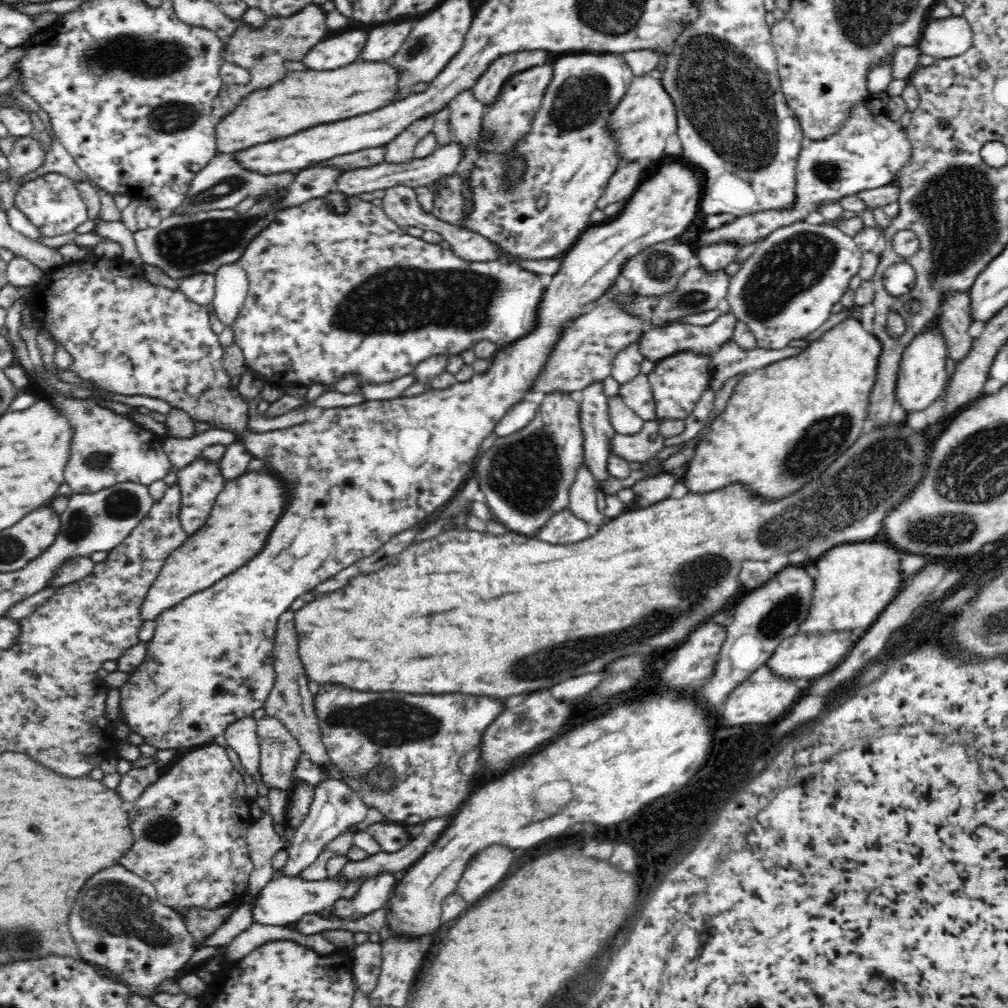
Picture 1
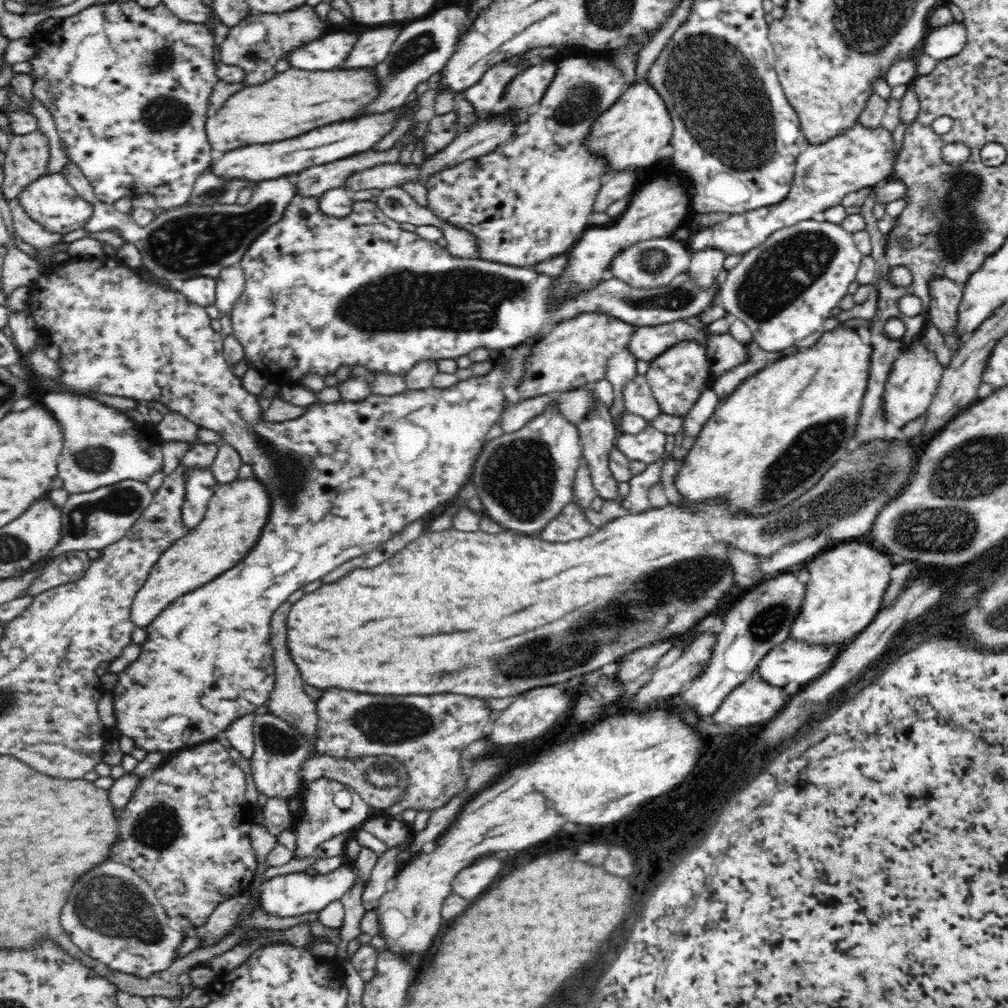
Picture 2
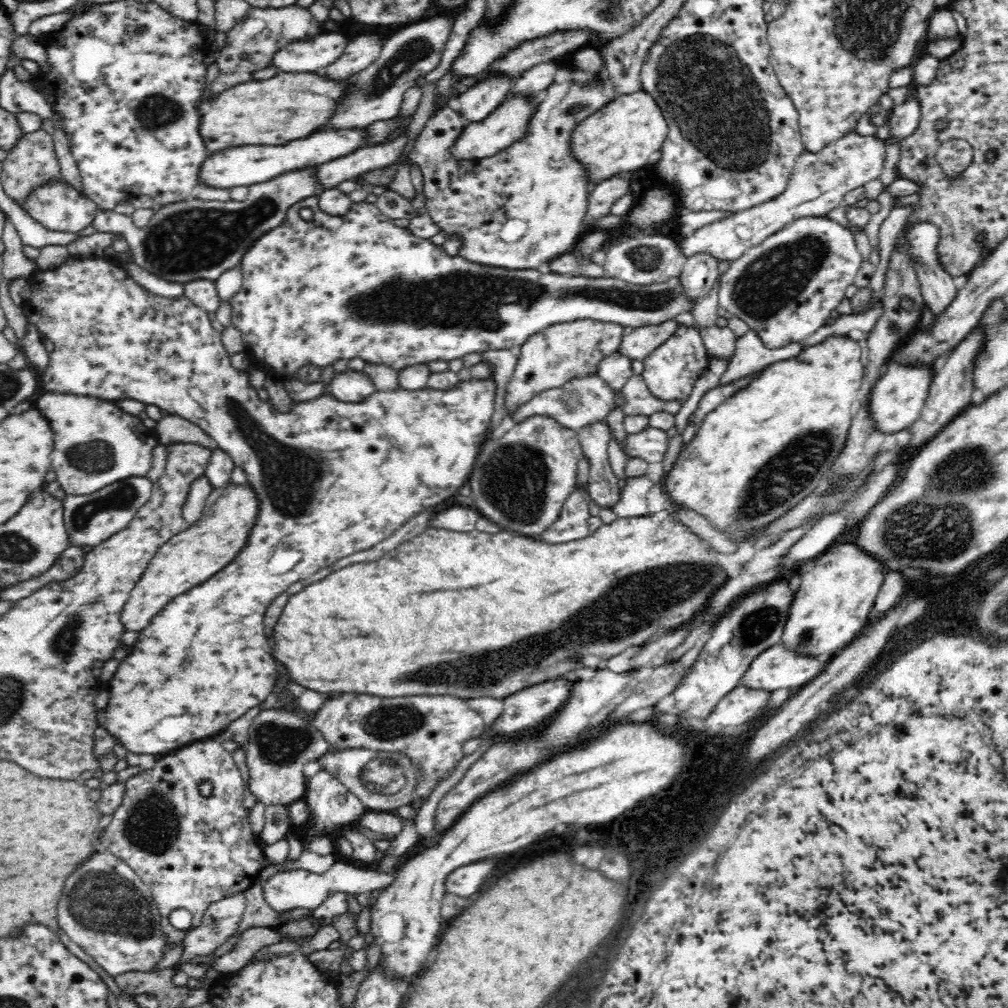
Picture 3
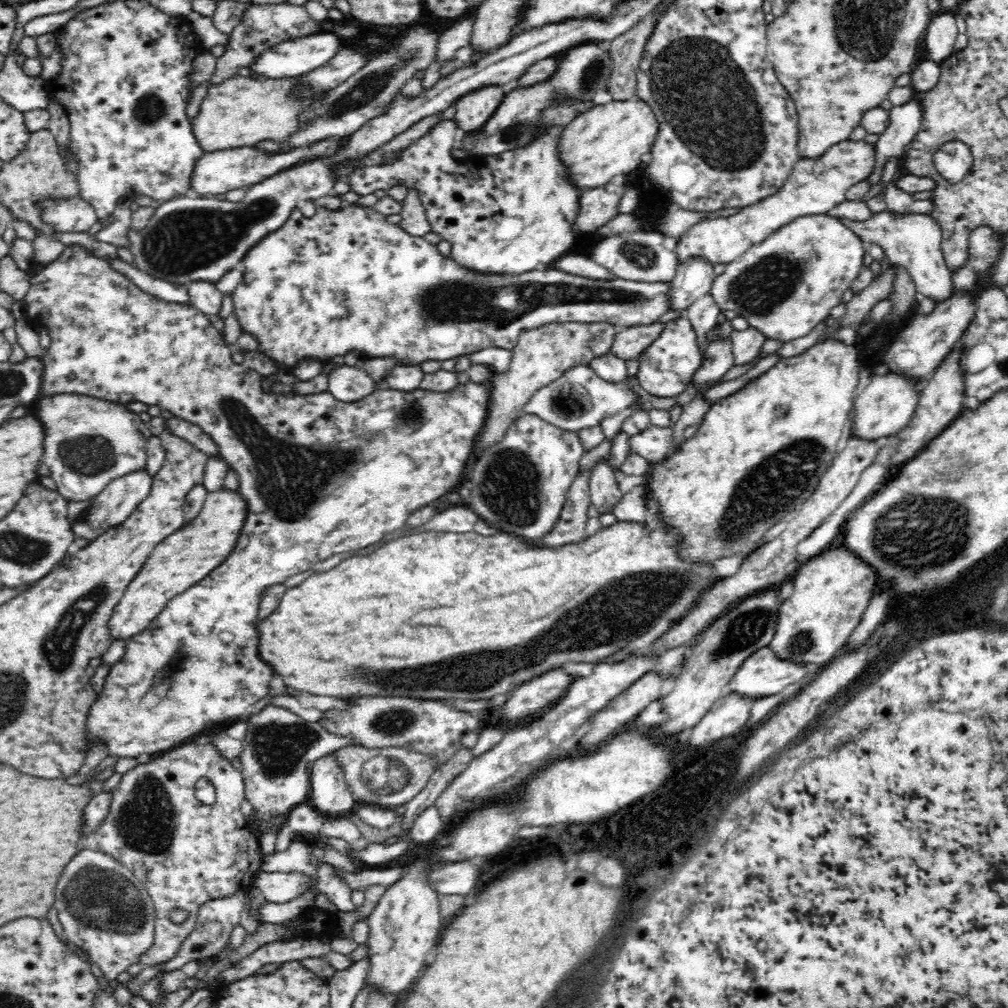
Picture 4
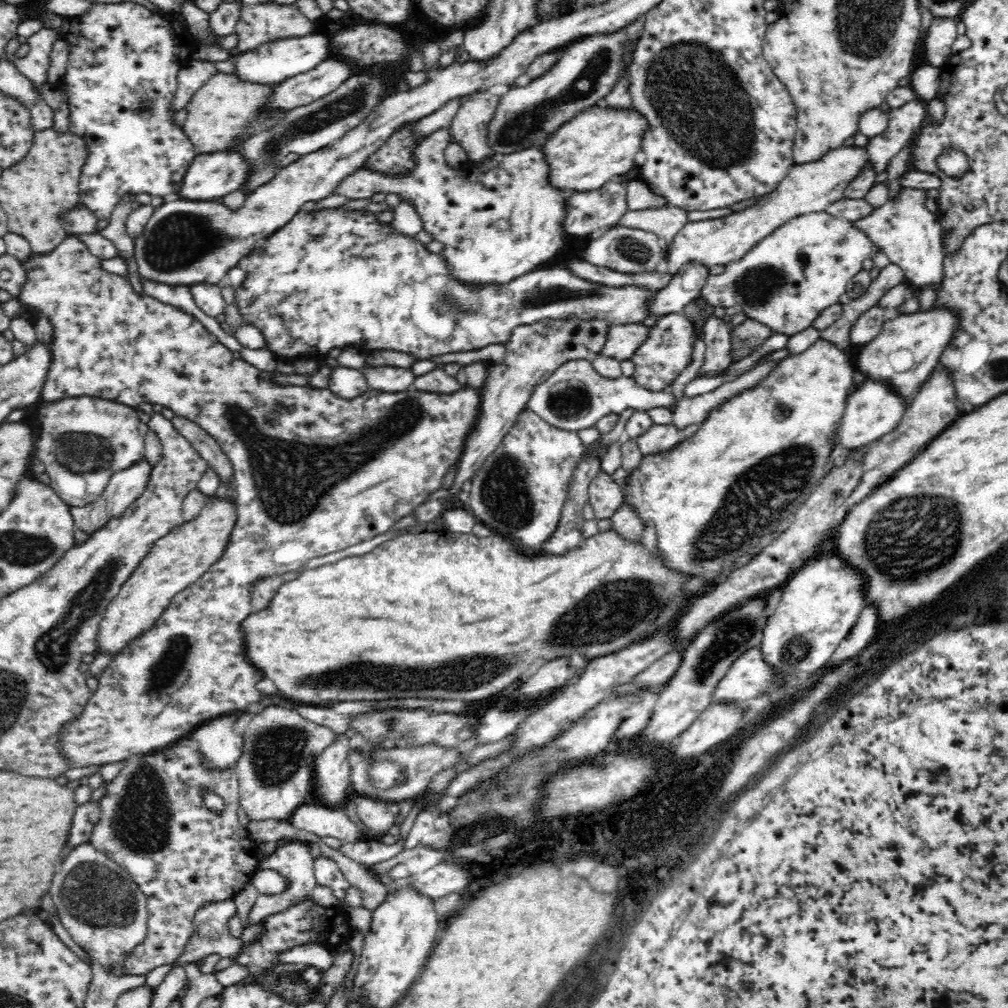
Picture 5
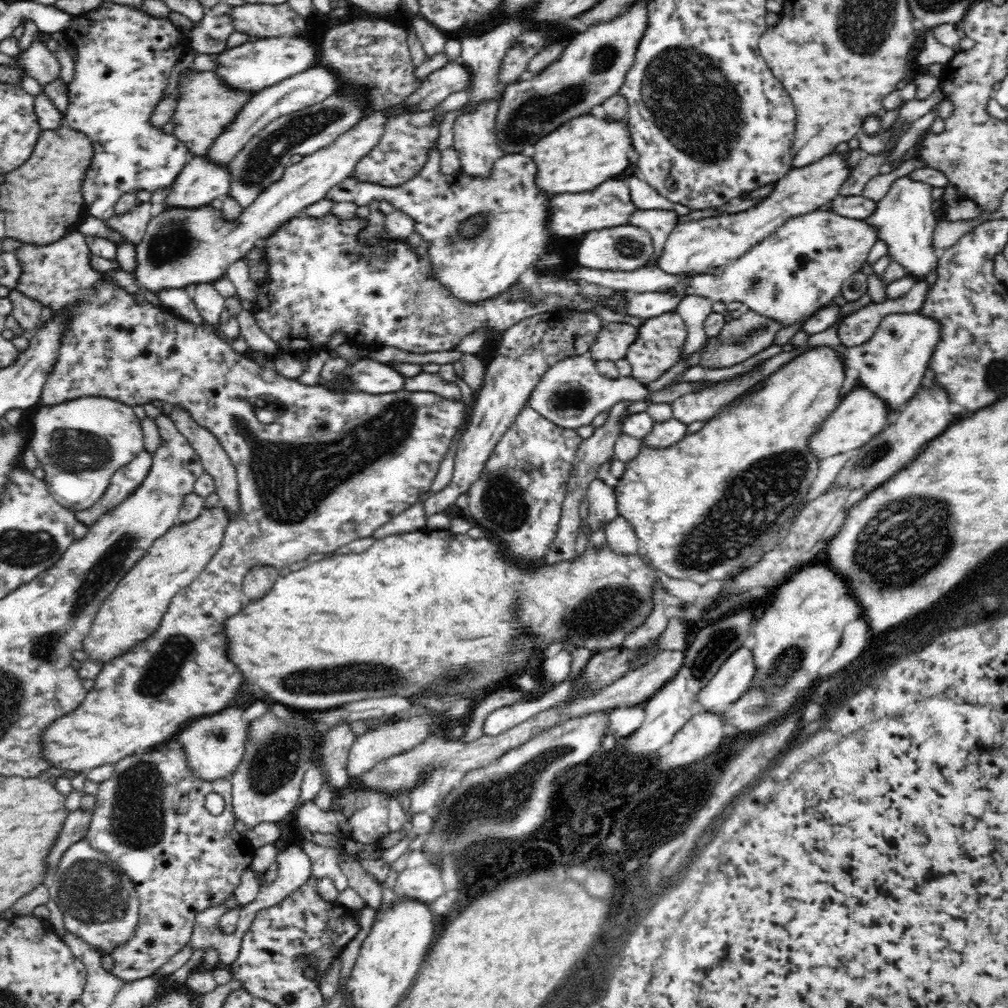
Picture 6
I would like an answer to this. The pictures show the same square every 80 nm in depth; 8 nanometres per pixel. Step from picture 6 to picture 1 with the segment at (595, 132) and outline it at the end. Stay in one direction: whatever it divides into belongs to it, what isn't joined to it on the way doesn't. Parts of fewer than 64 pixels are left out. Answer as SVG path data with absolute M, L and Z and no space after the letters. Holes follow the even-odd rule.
M656 73L634 76L629 89L607 122L611 133L617 138L619 156L630 162L642 158L654 158L660 161L664 156L666 140L670 134L677 132L678 123L674 101L666 92L661 77Z

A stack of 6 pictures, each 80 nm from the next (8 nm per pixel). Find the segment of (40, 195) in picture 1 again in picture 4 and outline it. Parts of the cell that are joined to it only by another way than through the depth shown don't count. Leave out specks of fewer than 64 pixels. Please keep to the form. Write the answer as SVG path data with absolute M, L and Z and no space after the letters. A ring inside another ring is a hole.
M79 194L68 198L44 198L38 202L40 217L50 229L60 232L86 232L99 220L95 208Z

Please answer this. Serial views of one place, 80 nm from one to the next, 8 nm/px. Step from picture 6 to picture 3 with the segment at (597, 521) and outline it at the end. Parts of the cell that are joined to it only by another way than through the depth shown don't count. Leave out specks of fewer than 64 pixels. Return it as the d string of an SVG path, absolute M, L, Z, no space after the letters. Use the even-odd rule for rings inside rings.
M605 418L577 430L583 457L588 459L589 464L589 481L587 482L589 495L601 507L613 507L621 497L619 479L612 473L608 461L607 450L612 438L611 432Z

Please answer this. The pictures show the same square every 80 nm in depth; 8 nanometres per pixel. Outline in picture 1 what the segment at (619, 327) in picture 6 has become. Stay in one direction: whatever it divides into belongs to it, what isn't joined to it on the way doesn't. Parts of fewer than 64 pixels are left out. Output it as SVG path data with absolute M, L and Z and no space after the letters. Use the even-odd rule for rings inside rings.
M729 309L725 314L720 314L706 327L699 325L690 325L684 323L664 324L661 328L648 328L639 338L640 352L646 360L657 362L663 358L668 358L670 355L681 353L682 351L694 351L696 355L710 357L718 352L724 343L733 340L734 329L736 326L737 317L734 311Z

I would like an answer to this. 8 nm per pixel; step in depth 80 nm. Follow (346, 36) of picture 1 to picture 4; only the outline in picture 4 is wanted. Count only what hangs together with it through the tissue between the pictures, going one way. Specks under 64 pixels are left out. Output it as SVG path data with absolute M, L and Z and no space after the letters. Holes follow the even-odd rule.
M321 31L312 36L292 39L273 46L271 49L263 52L251 64L250 70L263 74L265 78L303 76L329 63L344 45L340 44L340 37L332 34L332 31Z

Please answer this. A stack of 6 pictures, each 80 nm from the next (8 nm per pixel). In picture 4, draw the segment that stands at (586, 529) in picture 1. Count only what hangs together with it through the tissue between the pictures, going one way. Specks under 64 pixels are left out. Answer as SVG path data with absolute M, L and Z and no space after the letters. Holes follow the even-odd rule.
M582 471L577 474L569 488L560 519L556 521L554 528L548 534L542 536L539 542L541 545L558 548L558 546L586 538L588 506L591 504L588 474L589 471Z

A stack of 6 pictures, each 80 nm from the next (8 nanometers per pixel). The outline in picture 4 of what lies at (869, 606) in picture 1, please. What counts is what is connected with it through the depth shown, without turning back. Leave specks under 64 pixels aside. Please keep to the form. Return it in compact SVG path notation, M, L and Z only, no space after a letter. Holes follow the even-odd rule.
M845 546L832 548L832 550L828 548L820 556L798 562L793 567L792 576L794 591L789 598L783 599L776 634L768 647L784 660L814 664L816 668L820 669L843 651L849 636L860 624L864 610L868 608L872 597L876 594L878 576L874 574L874 568L870 564L860 560L854 552L850 552Z

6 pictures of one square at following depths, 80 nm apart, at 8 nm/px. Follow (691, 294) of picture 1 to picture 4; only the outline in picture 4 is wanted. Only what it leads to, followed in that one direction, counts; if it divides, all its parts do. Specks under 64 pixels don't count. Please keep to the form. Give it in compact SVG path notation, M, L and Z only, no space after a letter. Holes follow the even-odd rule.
M312 200L316 213L311 218L306 218L298 207L292 210L284 226L274 230L265 238L262 238L243 258L244 270L243 282L238 285L231 296L233 299L233 315L238 319L242 332L254 335L258 341L257 351L268 356L276 364L284 366L298 366L300 361L314 360L321 364L328 364L334 356L345 356L358 350L365 358L394 357L398 365L418 365L426 361L449 361L458 357L484 350L485 348L504 348L513 350L518 344L521 332L537 329L550 323L610 323L617 328L629 328L631 326L646 326L654 324L665 313L674 310L670 291L672 282L632 282L620 278L613 280L597 280L575 276L551 267L541 267L523 274L494 274L478 273L464 267L451 256L442 256L434 244L430 244L423 237L414 237L408 234L399 224L390 224L387 216L378 212L375 207L363 206L358 203L347 204L337 211L330 211L317 200Z

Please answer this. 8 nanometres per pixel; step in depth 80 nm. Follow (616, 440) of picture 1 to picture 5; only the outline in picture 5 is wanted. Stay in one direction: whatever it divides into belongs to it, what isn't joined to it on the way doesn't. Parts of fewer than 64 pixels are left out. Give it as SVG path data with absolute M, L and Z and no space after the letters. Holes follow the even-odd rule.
M674 423L667 425L652 425L644 434L635 438L636 445L642 453L642 456L655 455L668 452L677 446L678 427Z

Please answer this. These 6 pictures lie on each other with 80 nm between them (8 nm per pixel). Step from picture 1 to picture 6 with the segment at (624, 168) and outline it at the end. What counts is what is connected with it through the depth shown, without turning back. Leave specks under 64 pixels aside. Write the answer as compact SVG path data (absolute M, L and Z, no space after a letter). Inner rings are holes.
M617 178L607 180L594 190L581 193L558 193L551 198L551 217L549 218L549 232L562 242L579 239L593 230L612 228L626 225L630 214L637 208L630 200L630 191L624 180Z

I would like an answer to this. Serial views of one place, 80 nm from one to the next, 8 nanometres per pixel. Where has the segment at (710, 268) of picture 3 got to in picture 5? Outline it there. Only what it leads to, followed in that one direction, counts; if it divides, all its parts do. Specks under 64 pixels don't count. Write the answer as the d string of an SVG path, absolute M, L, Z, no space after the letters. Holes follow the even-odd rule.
M693 261L683 265L663 289L656 293L650 309L656 314L683 314L688 304L694 303L700 296L703 286L712 276L709 268Z

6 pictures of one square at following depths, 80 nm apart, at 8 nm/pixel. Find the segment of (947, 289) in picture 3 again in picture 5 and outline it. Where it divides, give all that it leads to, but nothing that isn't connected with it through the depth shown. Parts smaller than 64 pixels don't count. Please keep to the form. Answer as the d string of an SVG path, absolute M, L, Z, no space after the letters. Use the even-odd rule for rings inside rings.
M903 188L895 201L888 200L866 218L850 223L886 254L890 264L896 264L904 271L914 290L919 292L931 286L937 294L937 290L943 285L946 253L943 249L940 221L936 213L924 208L926 199L925 190Z

